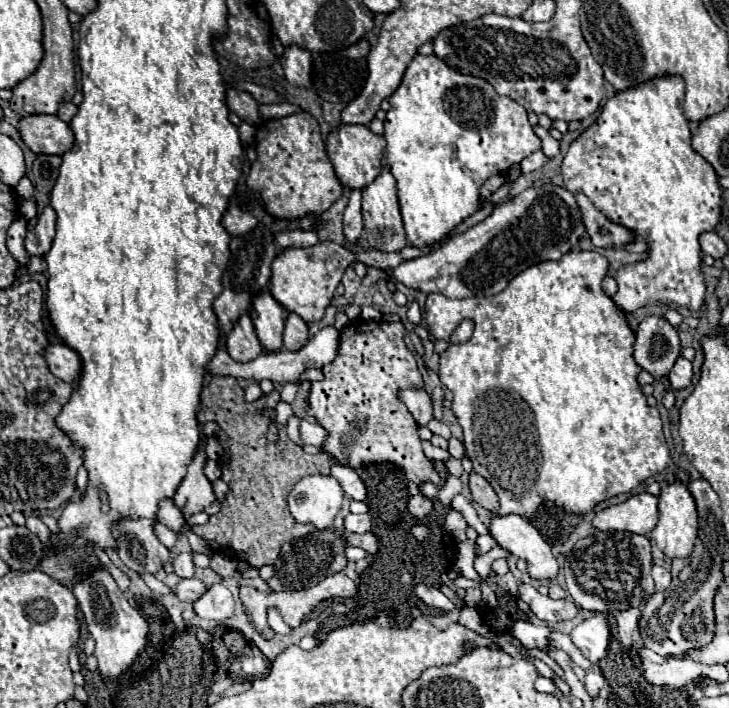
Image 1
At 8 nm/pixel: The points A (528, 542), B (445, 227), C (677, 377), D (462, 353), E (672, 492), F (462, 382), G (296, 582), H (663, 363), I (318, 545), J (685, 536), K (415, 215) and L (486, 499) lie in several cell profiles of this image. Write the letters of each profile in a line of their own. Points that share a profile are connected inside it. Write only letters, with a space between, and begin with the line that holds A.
A
B K
C
D F
E J
G I
H
L

